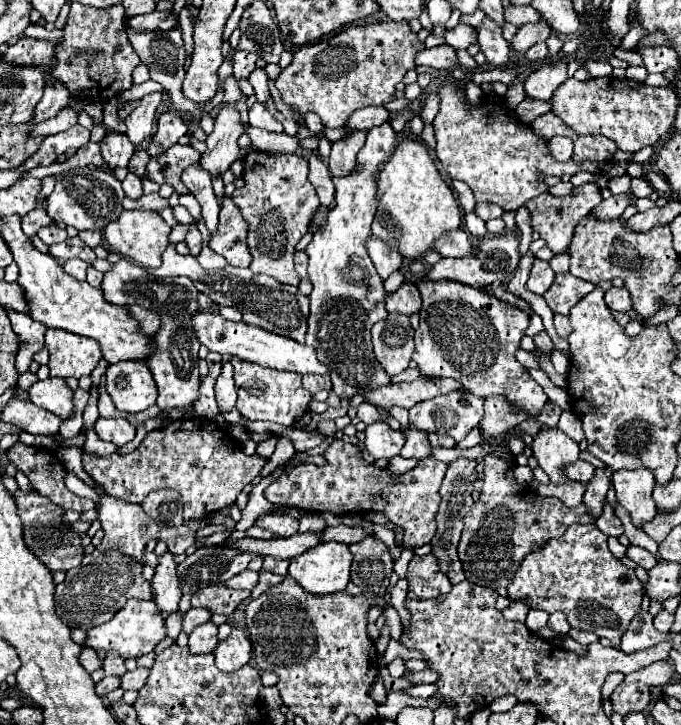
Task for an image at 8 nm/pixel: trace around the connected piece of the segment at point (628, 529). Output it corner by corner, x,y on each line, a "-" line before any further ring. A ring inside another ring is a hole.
616,503
614,507
616,516
621,520
624,526
625,534
629,541
634,545
640,546
649,552
651,552
657,558
657,561
663,561
658,552
658,543
651,539
644,531
636,528
627,513
626,509
623,508
619,503

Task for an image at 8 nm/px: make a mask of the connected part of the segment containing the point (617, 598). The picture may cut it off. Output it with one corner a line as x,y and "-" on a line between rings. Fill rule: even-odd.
573,523
559,539
547,541
543,549
529,553
521,563
521,569
513,575
513,581
507,585
507,593
511,601
525,601
529,609
541,609
545,613
561,611
565,613
569,625
579,631
595,633
597,637
605,637
613,647
619,647
619,639
625,633
631,619
641,611
643,585
635,577
635,571
625,567
609,549
607,535
601,533
595,525
579,525

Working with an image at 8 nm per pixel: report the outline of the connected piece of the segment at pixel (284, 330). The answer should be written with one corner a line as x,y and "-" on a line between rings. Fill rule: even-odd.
169,245
163,253
163,263
159,269
153,271
157,277
175,277
175,275
185,275
189,277
197,289
201,293
205,293
215,305
229,305
229,307
235,307
241,315
243,315
243,321
249,323
249,325
257,325
265,331
271,331
271,333
277,333
277,335
285,335
297,343
305,343
305,331
307,331
307,317
309,317
309,299
305,295
299,293
297,287
291,287
291,285
281,285
279,281
273,281
273,277
269,275
257,275
253,273
251,269
235,269
231,265
227,265
225,269
215,269
215,271
207,271
203,269
195,257
183,257
175,251
175,245

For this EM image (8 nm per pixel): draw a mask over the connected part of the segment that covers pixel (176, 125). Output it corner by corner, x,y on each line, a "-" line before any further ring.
175,111
161,113
157,119
157,133
151,139
147,153
149,155
161,155
165,149
175,145
179,141
179,137
187,135
187,131
189,131
187,125
183,123
183,119

